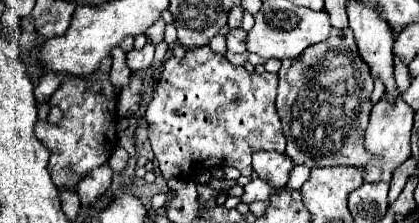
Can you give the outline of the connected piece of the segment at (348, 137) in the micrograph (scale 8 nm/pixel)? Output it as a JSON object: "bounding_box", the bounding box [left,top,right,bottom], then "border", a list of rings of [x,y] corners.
{"bounding_box":[277,28,373,168],"border":[[[333,28],[329,38],[309,46],[297,58],[283,60],[279,70],[279,90],[277,90],[277,114],[283,124],[283,136],[287,140],[285,154],[293,160],[293,164],[303,164],[309,168],[325,168],[325,166],[363,166],[369,162],[367,152],[363,150],[363,130],[367,128],[371,102],[369,96],[373,92],[373,78],[367,70],[367,64],[359,58],[355,50],[353,32],[349,28],[337,30]]]}

